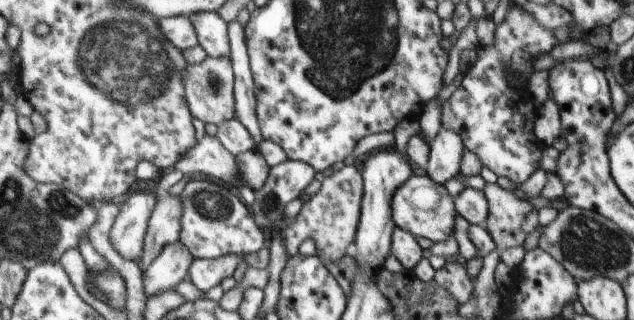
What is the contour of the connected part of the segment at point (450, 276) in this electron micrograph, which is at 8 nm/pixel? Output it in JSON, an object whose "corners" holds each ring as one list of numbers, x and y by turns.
{"corners":[[455,258,448,262,446,267,436,271,434,280,440,287,444,287,459,304,465,303,473,291,472,279,467,273,464,262,459,258]]}

